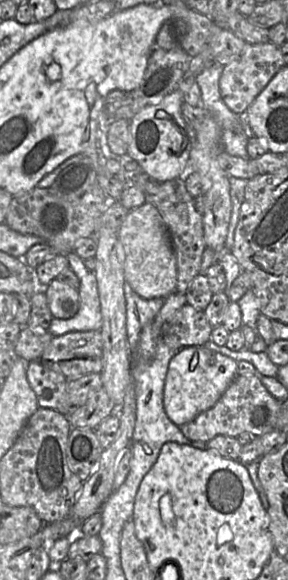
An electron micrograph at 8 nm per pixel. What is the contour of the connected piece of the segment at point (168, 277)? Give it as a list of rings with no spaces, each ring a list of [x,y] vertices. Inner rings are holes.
[[[145,203],[131,210],[119,231],[125,252],[124,276],[144,299],[167,298],[177,292],[177,261],[168,229],[154,204]]]

